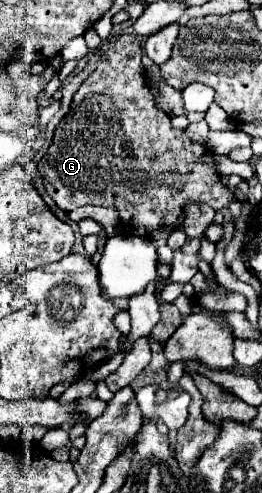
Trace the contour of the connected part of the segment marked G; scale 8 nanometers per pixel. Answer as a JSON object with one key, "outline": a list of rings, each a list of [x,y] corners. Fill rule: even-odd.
{"outline":[[[120,35],[100,53],[98,67],[76,91],[70,111],[54,131],[48,153],[38,163],[38,171],[48,195],[62,211],[72,211],[82,205],[112,205],[122,225],[126,223],[136,235],[146,237],[152,237],[160,225],[168,225],[172,231],[182,229],[184,207],[190,201],[204,201],[214,211],[220,211],[232,199],[232,191],[218,181],[212,153],[204,145],[192,143],[184,131],[176,131],[170,115],[154,107],[154,95],[146,83],[146,69],[142,65],[142,45],[136,35]]]}

